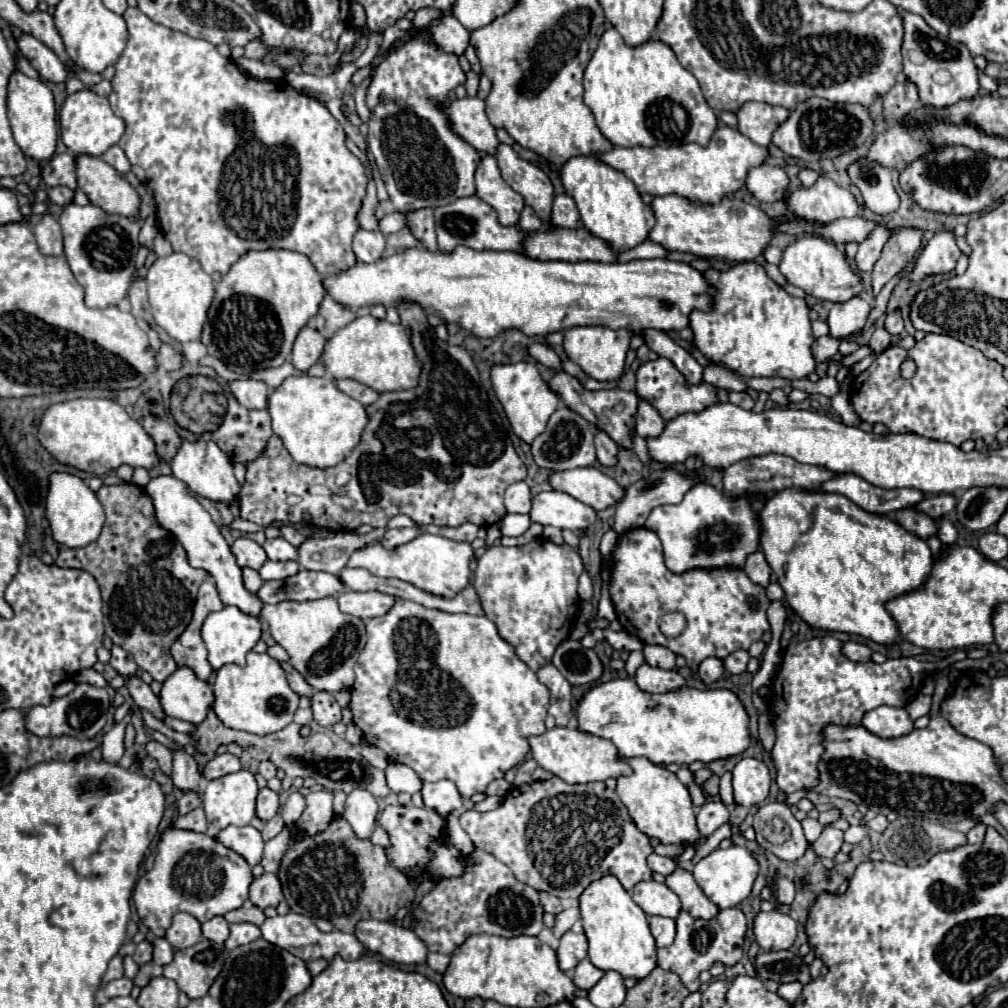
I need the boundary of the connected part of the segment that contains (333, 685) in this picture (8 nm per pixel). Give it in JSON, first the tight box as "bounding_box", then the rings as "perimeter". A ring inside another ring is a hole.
{"bounding_box":[260,596,366,692],"perimeter":[[[334,596],[304,602],[278,602],[272,606],[266,604],[262,606],[260,618],[268,622],[270,636],[288,652],[290,664],[314,690],[338,692],[352,686],[352,668],[360,650],[364,648],[366,630],[360,618],[340,612]]]}

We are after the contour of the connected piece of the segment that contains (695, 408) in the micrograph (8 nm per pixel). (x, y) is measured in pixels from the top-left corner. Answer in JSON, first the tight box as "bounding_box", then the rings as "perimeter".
{"bounding_box":[636,358,718,420],"perimeter":[[[656,358],[652,362],[644,362],[638,368],[638,372],[636,372],[636,394],[640,398],[648,400],[662,414],[664,420],[676,418],[676,414],[684,414],[684,412],[700,412],[712,404],[718,404],[716,388],[712,384],[706,384],[706,382],[700,382],[696,386],[690,384],[668,358]]]}

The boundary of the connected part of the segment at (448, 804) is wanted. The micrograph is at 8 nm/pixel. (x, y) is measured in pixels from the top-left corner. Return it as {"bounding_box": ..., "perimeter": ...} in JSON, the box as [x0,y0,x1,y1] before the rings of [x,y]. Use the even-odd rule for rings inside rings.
{"bounding_box":[422,780,462,816],"perimeter":[[[452,780],[424,782],[422,798],[424,798],[426,808],[432,808],[442,816],[462,808],[462,796],[460,796],[460,792]]]}

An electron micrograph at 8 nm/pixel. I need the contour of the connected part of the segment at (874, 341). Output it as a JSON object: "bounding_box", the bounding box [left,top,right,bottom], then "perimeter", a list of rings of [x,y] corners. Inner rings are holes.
{"bounding_box":[870,326,892,352],"perimeter":[[[884,326],[874,328],[874,334],[872,334],[872,338],[870,338],[870,348],[872,348],[874,352],[882,352],[884,348],[890,346],[890,342],[892,342],[892,334],[890,334]]]}

